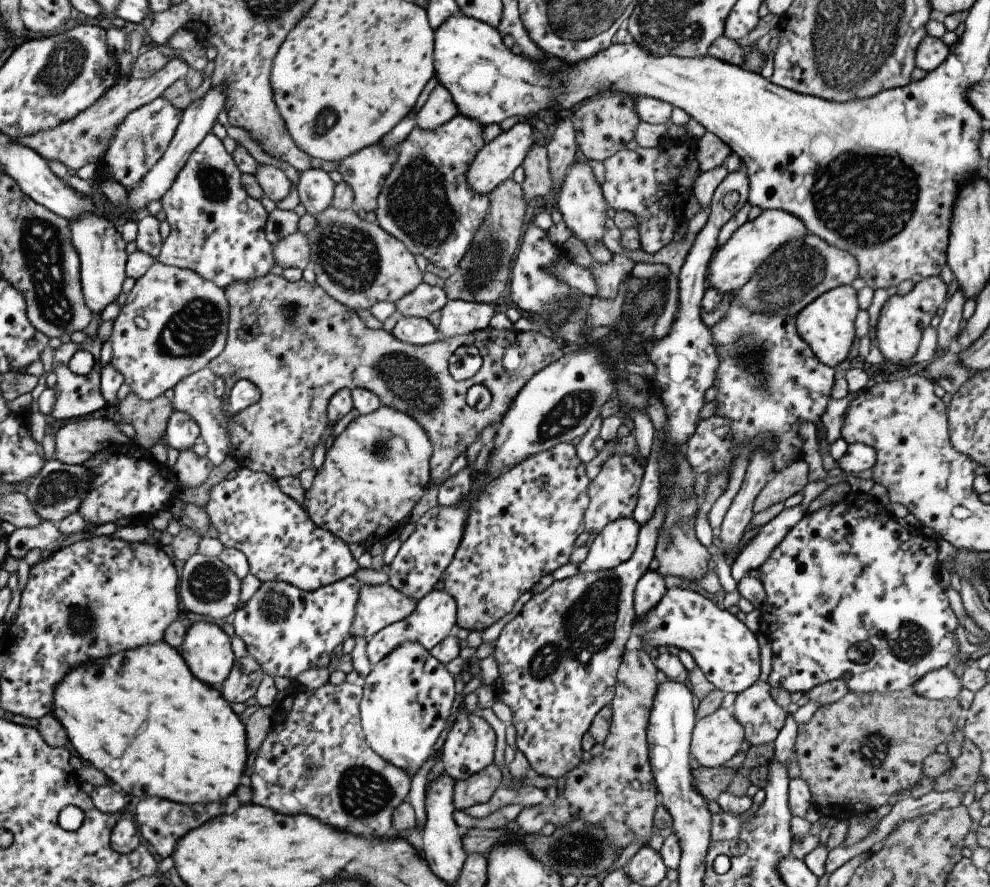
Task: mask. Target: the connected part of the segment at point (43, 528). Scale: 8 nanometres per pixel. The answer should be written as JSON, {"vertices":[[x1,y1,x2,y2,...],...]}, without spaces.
{"vertices":[[42,521,37,527,15,529,7,539,9,555,16,559,24,559,24,556,34,548,40,548,41,551,51,548,60,535,62,534,57,525,52,521]]}

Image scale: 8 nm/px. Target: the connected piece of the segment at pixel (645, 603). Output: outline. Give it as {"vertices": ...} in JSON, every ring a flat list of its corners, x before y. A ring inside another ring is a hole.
{"vertices":[[649,569,646,571,636,583,634,589,633,605,637,618,646,614,646,611,649,611,657,602,660,602,667,589,664,576,658,570]]}

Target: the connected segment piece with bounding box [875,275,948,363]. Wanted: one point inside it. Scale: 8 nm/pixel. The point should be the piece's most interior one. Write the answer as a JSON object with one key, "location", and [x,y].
{"location":[903,318]}

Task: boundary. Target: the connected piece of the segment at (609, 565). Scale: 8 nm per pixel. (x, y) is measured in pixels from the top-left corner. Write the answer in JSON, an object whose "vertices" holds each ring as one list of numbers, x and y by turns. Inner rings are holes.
{"vertices":[[633,517,609,522,594,538,586,560,578,565,579,570,583,573,607,571,626,562,635,551,640,527]]}

